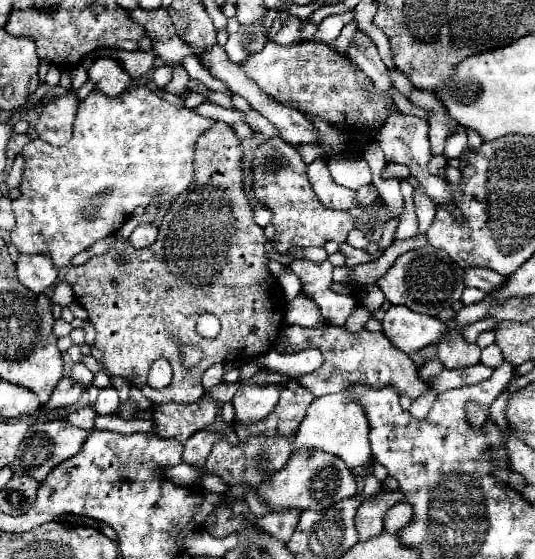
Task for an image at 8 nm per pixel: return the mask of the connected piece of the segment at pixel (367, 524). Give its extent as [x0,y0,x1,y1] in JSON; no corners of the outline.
[355,491,403,541]

